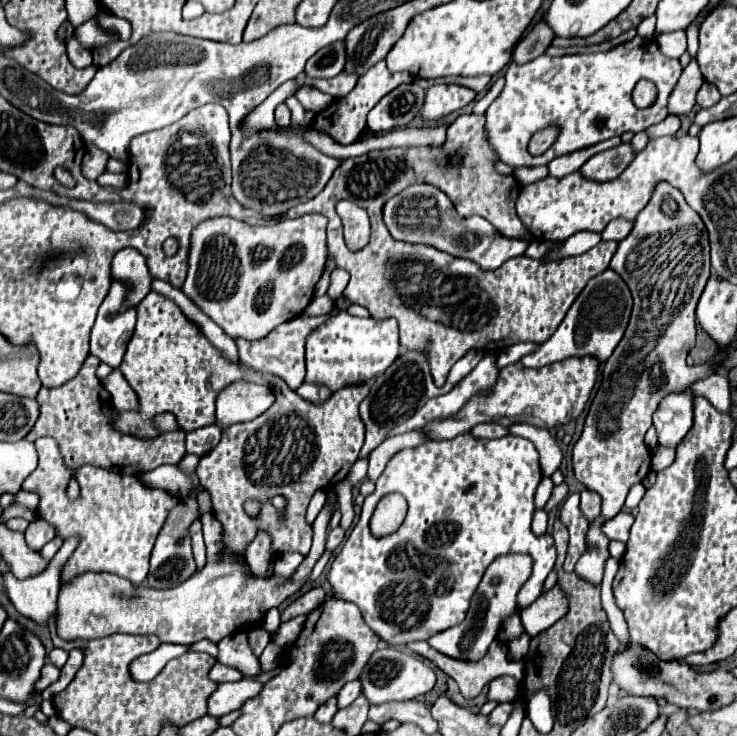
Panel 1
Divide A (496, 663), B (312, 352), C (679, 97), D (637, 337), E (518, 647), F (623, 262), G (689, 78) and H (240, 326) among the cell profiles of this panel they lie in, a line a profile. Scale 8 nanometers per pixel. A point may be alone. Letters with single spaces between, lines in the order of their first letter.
A
B
C G
D F
E
H

